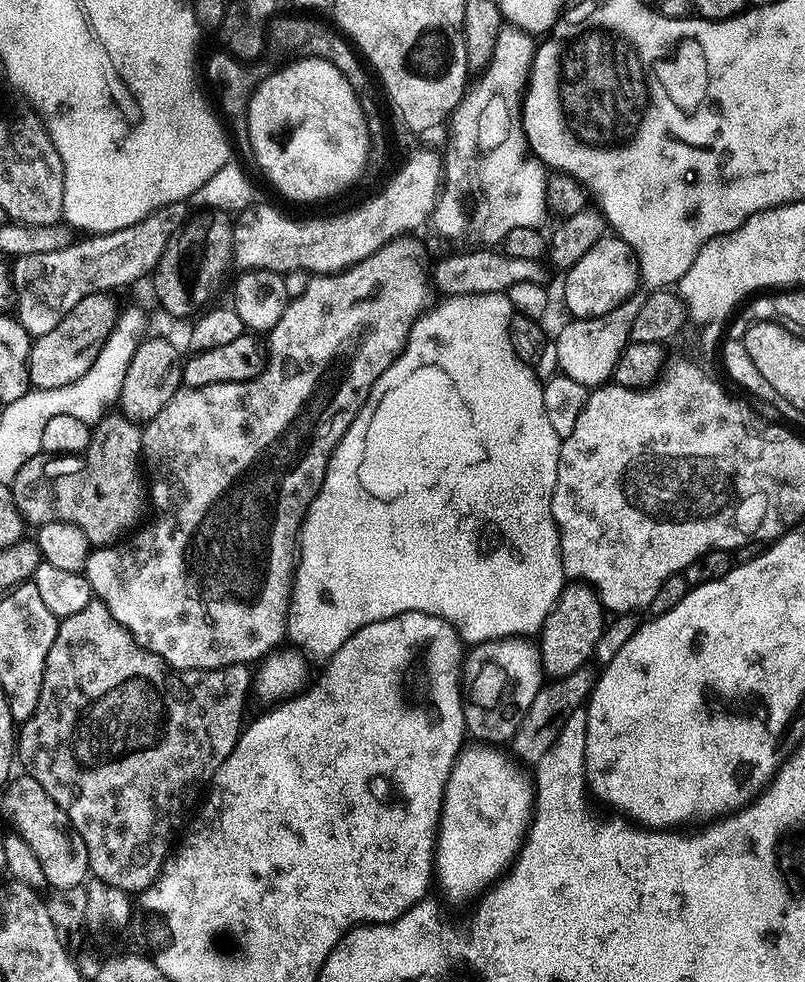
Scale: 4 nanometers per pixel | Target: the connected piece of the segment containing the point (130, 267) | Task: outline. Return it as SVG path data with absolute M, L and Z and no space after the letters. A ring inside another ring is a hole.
M183 203L167 204L125 228L77 239L51 254L30 254L17 259L12 273L20 325L33 338L47 334L82 298L95 292L115 293L116 288L124 288L144 275L145 279L155 269L172 237L184 227L184 208Z

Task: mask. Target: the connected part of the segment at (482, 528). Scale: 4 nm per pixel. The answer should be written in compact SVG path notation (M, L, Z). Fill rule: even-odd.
M502 292L450 296L441 301L416 320L404 353L385 370L378 382L374 382L362 410L332 451L322 486L304 516L286 636L289 641L304 640L303 647L309 653L336 652L342 642L362 630L362 626L389 620L403 612L421 612L442 618L456 629L461 641L468 646L505 636L532 638L543 628L564 589L566 577L560 557L560 530L552 517L552 495L558 478L562 438L554 434L554 426L550 426L550 418L546 418L546 405L542 403L544 386L541 377L536 377L537 369L524 362L511 344L513 306Z

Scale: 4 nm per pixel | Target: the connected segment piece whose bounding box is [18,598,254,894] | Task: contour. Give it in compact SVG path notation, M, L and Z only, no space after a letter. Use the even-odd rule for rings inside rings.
M95 598L84 609L78 610L78 614L70 614L60 620L54 646L50 646L50 654L46 654L46 670L42 674L42 698L38 700L38 710L18 728L18 760L19 763L20 760L24 763L23 771L35 778L38 786L42 786L42 790L46 790L46 794L50 794L50 798L54 798L54 802L62 806L74 830L78 830L88 851L88 871L95 879L106 882L106 886L118 886L118 890L123 892L139 894L145 892L159 878L164 861L173 851L178 833L185 827L184 819L187 818L188 811L197 807L202 793L211 785L212 776L218 766L226 762L230 750L234 750L238 742L242 725L245 723L244 703L247 702L248 696L250 700L253 684L254 676L247 664L231 664L225 668L206 668L189 672L170 670L162 657L137 642L116 621L114 614L106 610L103 602Z

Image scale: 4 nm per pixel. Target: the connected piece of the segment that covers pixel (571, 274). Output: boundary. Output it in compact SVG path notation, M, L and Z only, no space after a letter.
M606 234L578 262L567 269L568 277L564 280L564 304L568 307L568 316L585 320L598 318L602 314L610 314L620 304L629 303L633 299L636 287L641 287L640 266L638 258L630 245L615 234Z

